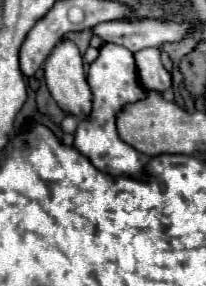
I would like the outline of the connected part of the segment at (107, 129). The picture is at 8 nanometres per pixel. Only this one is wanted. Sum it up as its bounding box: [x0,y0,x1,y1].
[74,44,150,178]

